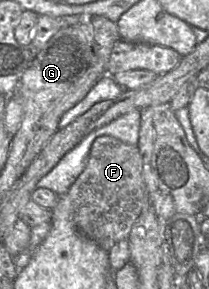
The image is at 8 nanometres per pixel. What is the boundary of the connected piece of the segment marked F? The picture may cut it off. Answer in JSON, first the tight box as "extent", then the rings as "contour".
{"extent":[67,136,149,252],"contour":[[[111,136],[98,137],[91,146],[85,169],[67,192],[75,226],[107,252],[117,242],[128,239],[133,224],[149,206],[142,166],[138,146]]]}

